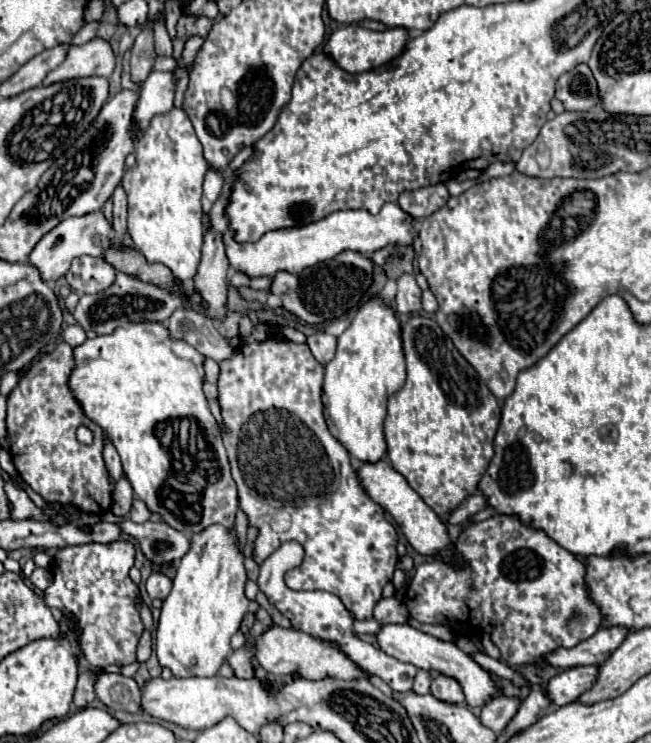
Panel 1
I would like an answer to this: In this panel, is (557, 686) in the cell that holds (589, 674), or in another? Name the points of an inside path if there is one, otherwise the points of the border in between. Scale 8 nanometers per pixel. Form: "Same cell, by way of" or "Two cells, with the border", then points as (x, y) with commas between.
Same cell, by way of (574, 681)

